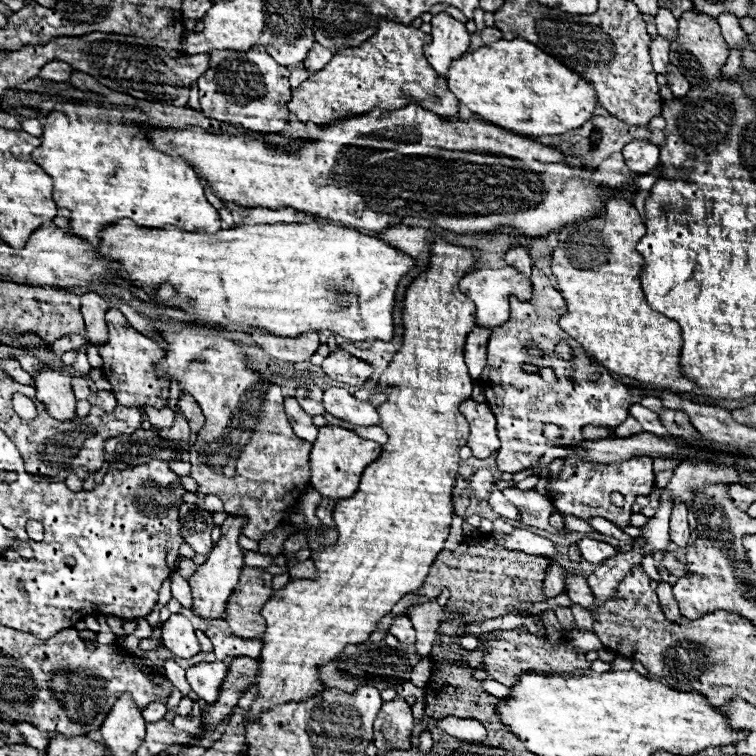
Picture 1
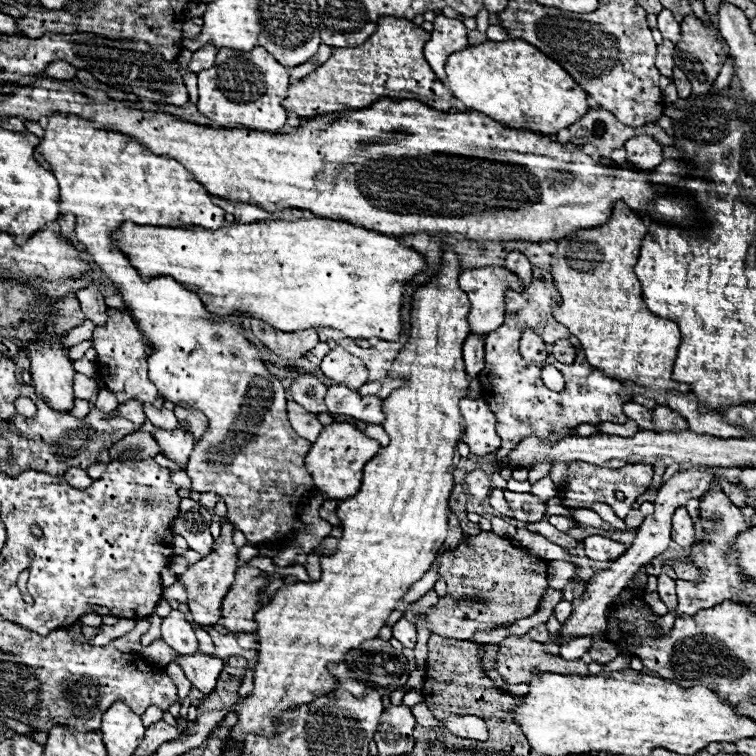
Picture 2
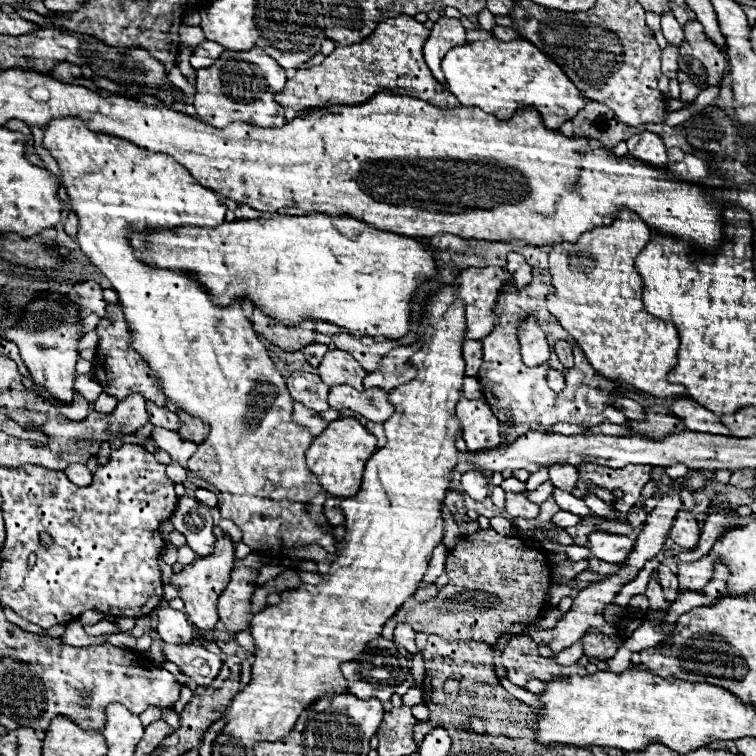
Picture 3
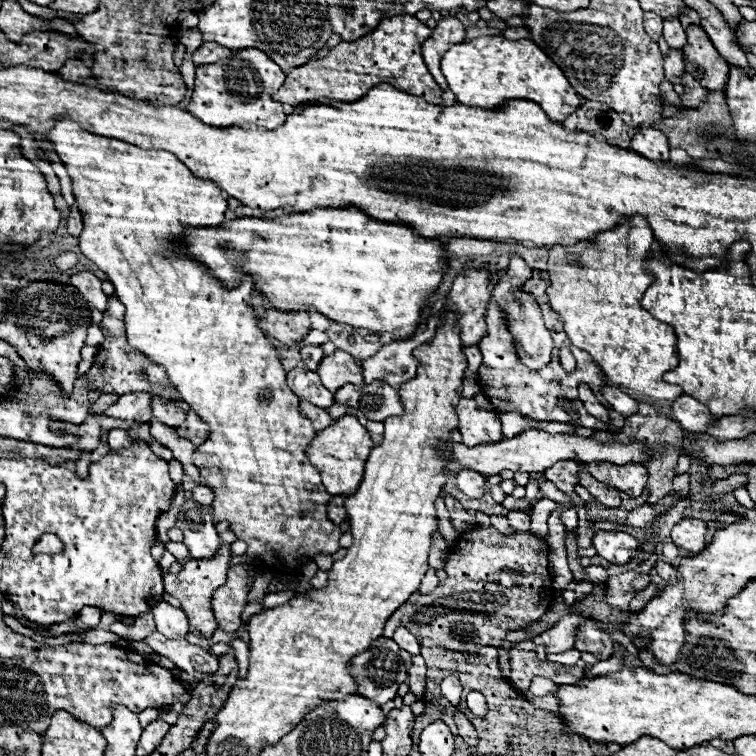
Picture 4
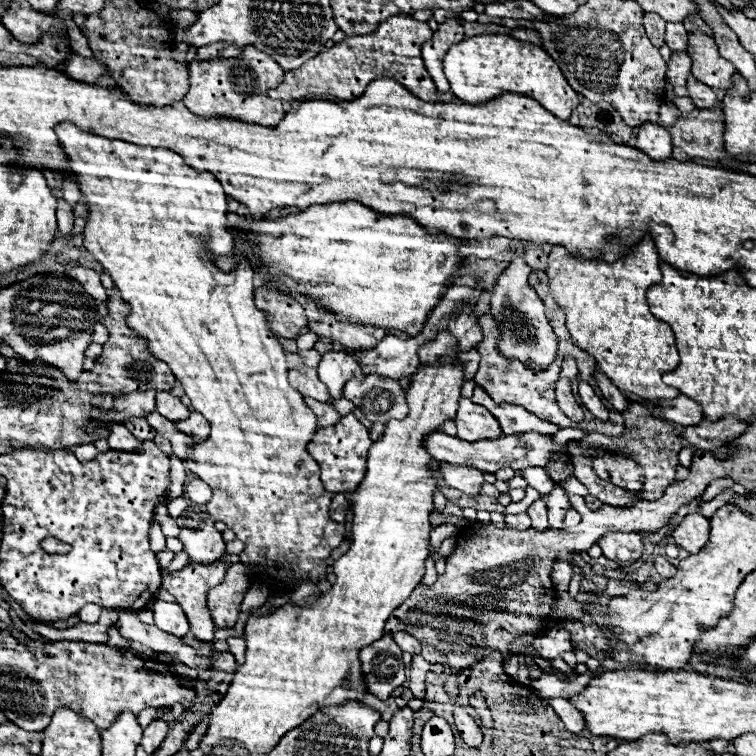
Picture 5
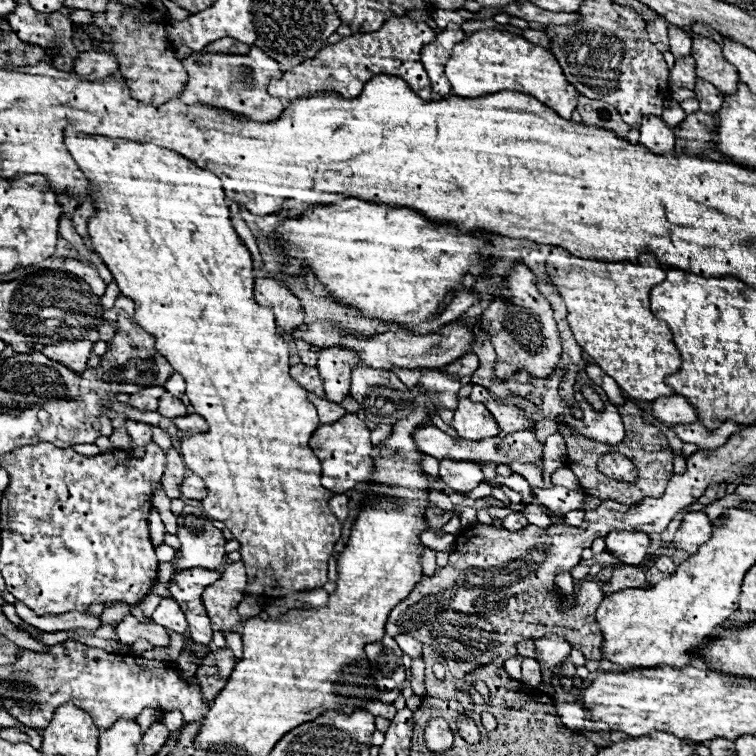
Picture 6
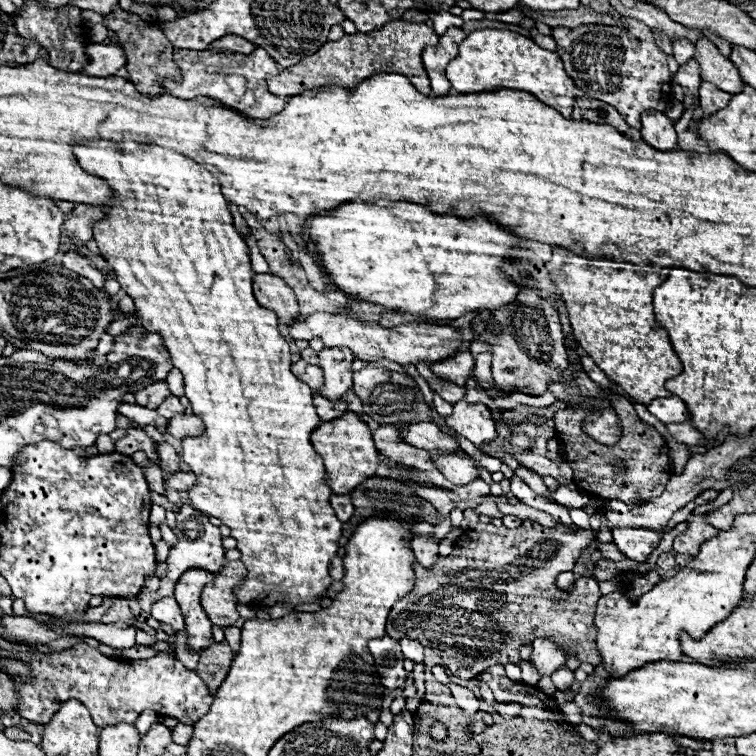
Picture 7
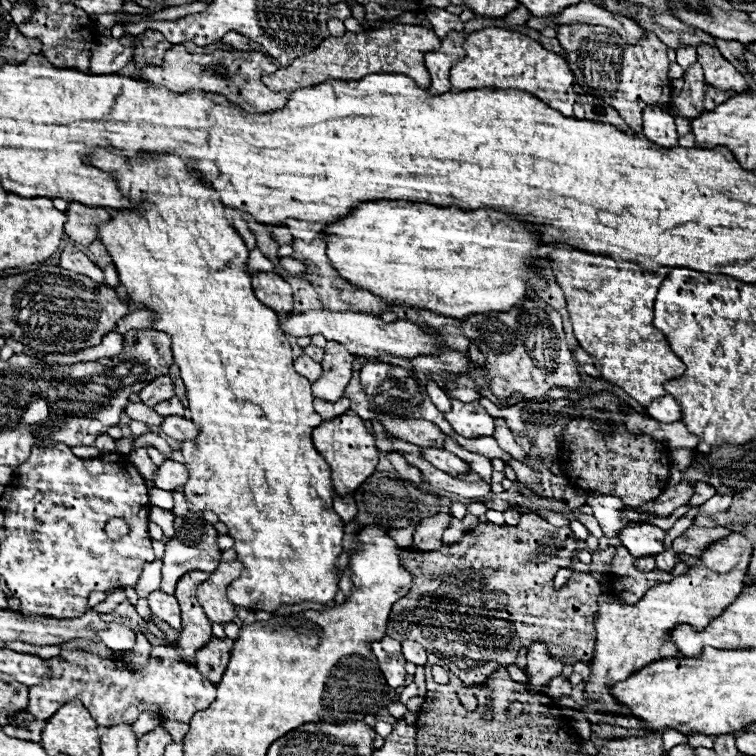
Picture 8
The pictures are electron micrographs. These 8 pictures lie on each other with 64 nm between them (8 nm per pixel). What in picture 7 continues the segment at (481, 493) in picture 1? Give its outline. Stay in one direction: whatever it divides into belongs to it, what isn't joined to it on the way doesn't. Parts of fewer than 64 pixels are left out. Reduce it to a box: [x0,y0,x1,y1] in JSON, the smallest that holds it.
[432,454,478,484]

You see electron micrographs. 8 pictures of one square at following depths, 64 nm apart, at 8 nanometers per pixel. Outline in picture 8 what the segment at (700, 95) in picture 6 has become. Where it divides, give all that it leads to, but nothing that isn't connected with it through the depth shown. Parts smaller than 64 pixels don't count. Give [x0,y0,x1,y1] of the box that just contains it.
[704,86,734,110]

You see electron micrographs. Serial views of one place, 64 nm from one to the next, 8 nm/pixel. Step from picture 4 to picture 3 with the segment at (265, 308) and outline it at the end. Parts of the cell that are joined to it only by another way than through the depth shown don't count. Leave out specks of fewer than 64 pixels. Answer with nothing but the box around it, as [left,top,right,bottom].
[242,302,314,352]

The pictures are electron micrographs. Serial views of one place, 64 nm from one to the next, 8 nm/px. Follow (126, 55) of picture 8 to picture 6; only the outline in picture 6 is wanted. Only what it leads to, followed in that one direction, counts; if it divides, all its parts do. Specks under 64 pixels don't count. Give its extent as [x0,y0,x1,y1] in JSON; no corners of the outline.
[74,50,118,80]

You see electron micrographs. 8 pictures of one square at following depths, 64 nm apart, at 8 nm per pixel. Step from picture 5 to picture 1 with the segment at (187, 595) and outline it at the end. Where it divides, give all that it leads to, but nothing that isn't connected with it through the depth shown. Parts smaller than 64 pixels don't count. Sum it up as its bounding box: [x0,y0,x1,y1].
[188,514,246,620]

